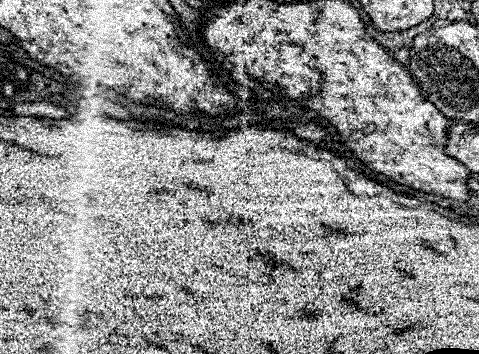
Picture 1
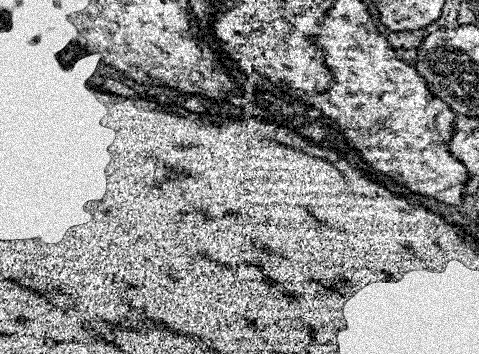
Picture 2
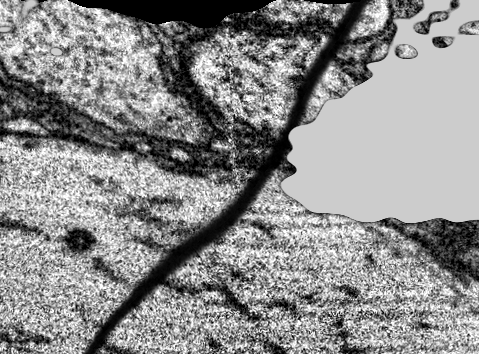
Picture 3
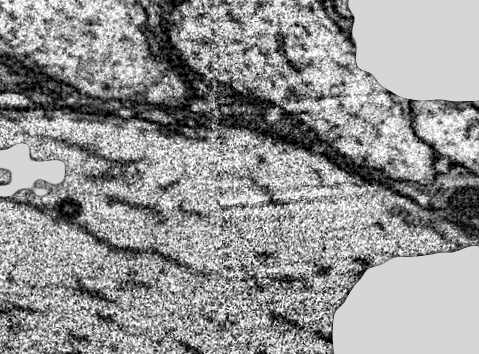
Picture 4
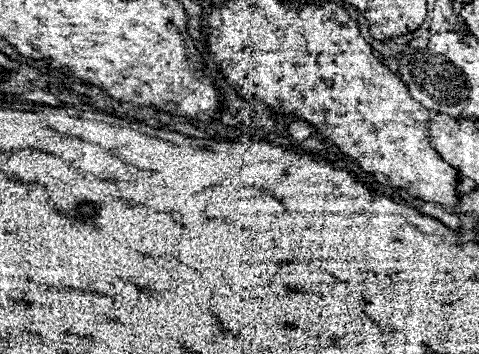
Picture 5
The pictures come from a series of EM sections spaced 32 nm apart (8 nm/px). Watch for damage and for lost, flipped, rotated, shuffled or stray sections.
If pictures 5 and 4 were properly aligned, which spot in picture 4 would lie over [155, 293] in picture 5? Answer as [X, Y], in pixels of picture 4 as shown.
[137, 286]

